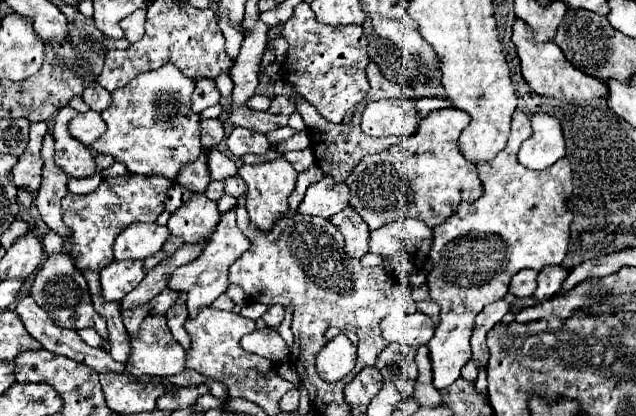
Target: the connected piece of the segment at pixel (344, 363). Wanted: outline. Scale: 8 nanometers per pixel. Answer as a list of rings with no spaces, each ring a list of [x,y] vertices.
[[[336,336],[324,344],[324,348],[316,356],[318,376],[326,382],[342,380],[356,362],[356,346],[344,336]]]

